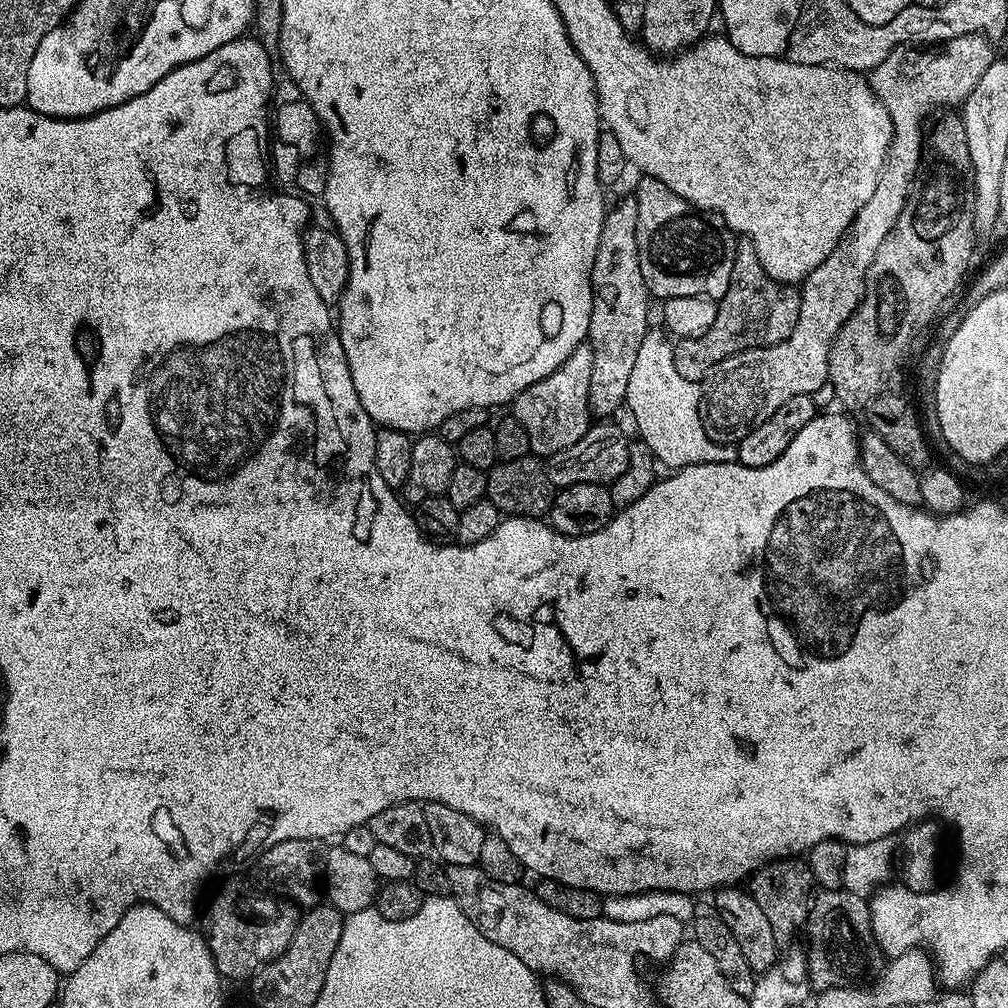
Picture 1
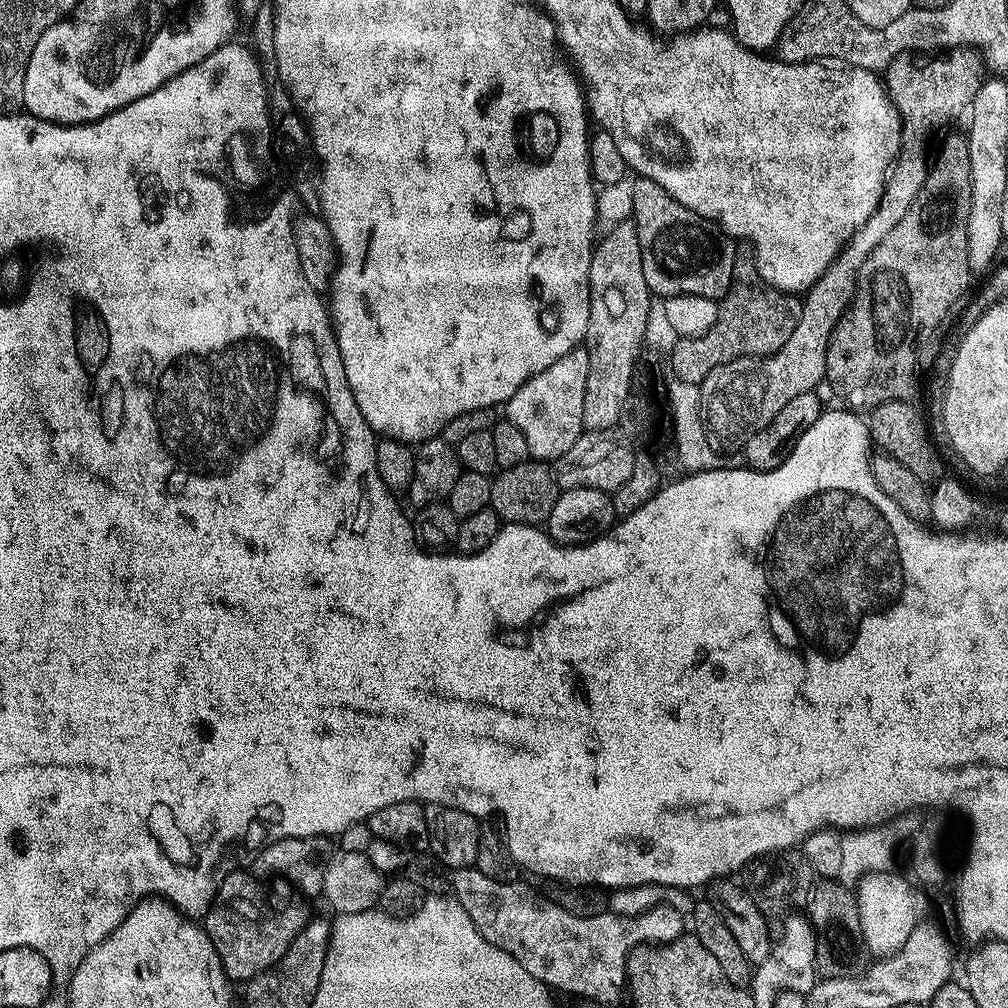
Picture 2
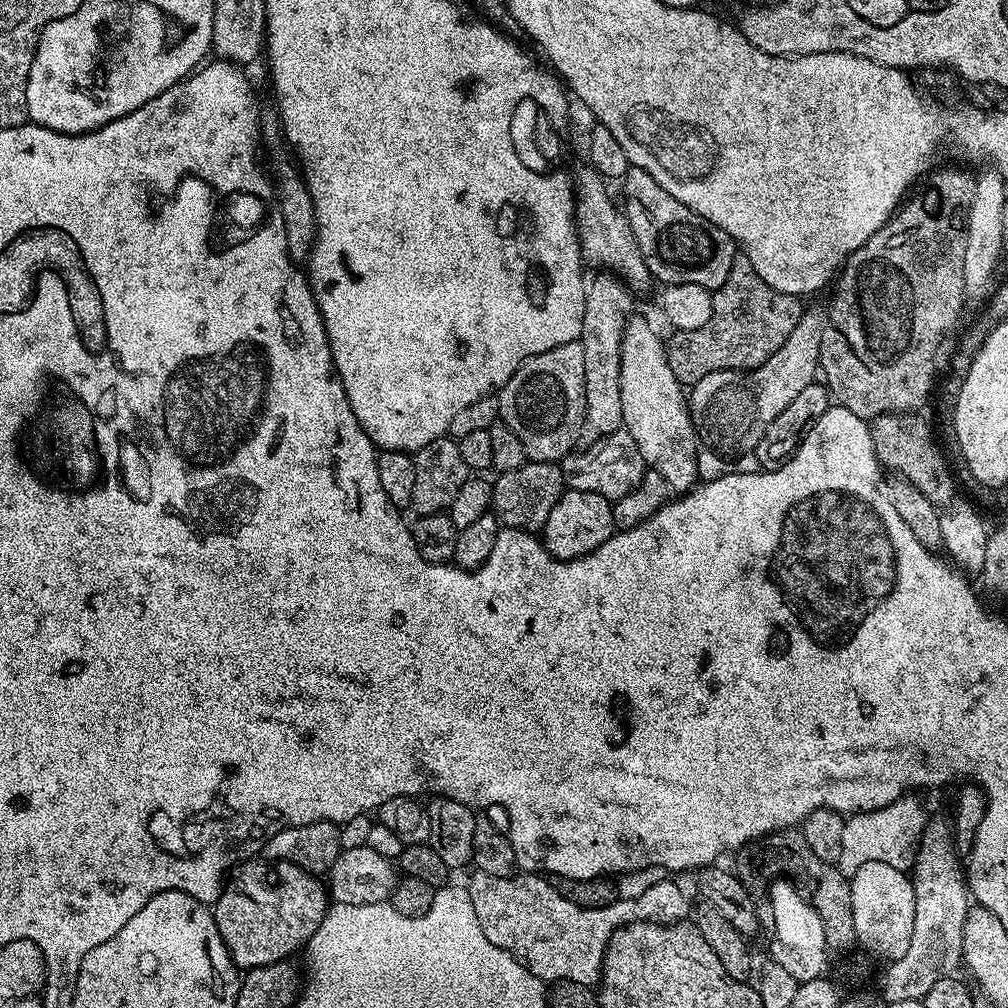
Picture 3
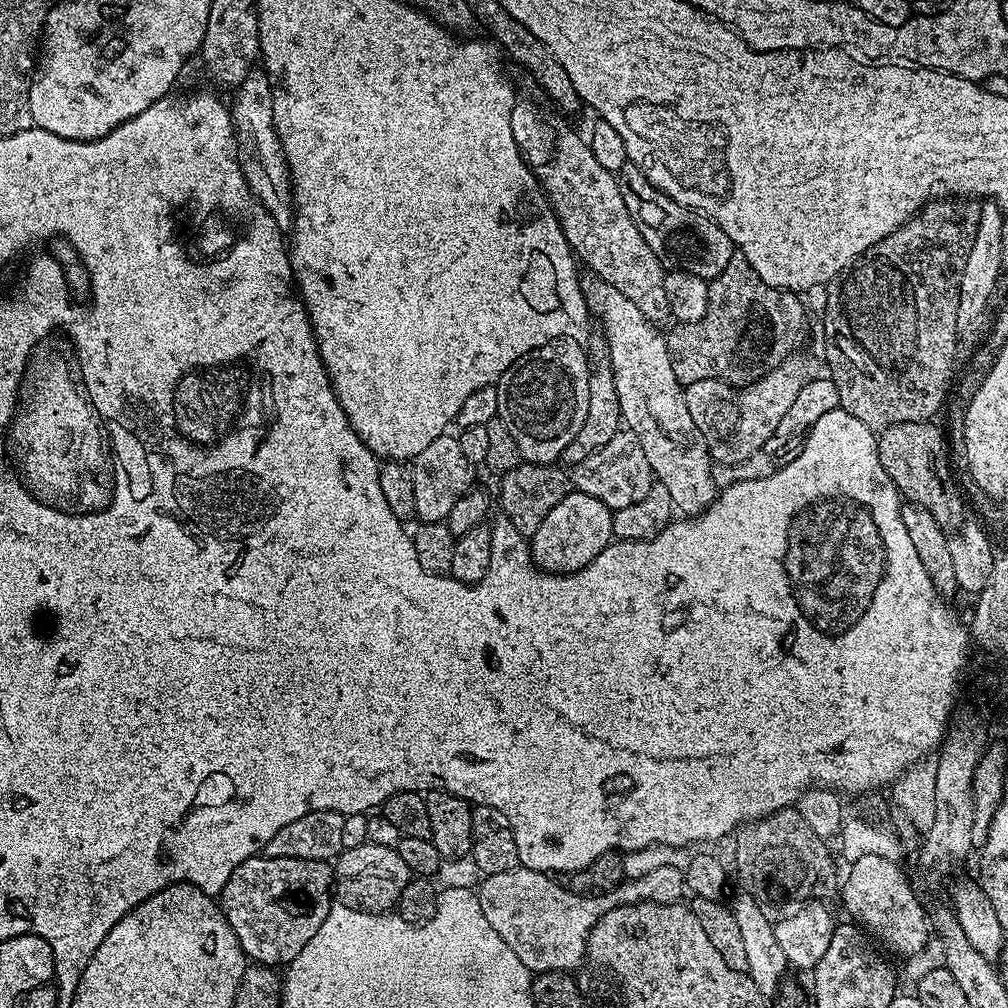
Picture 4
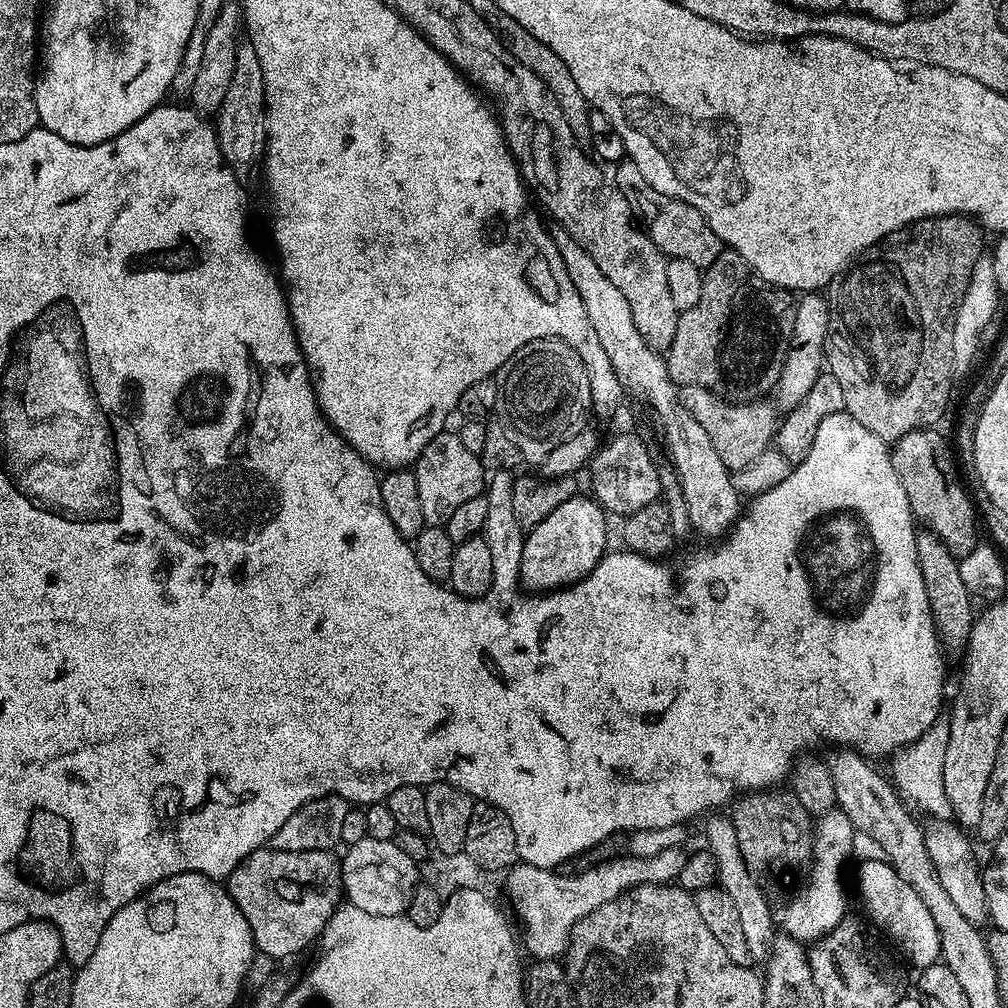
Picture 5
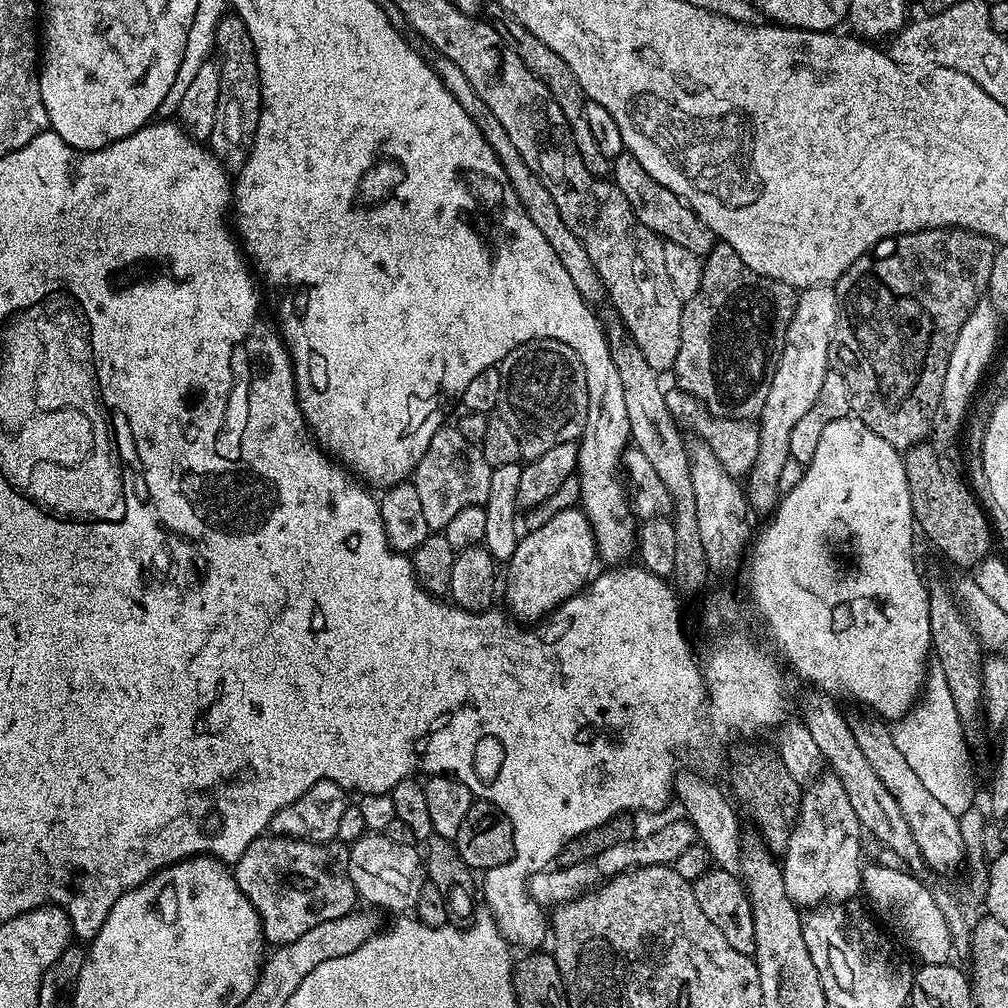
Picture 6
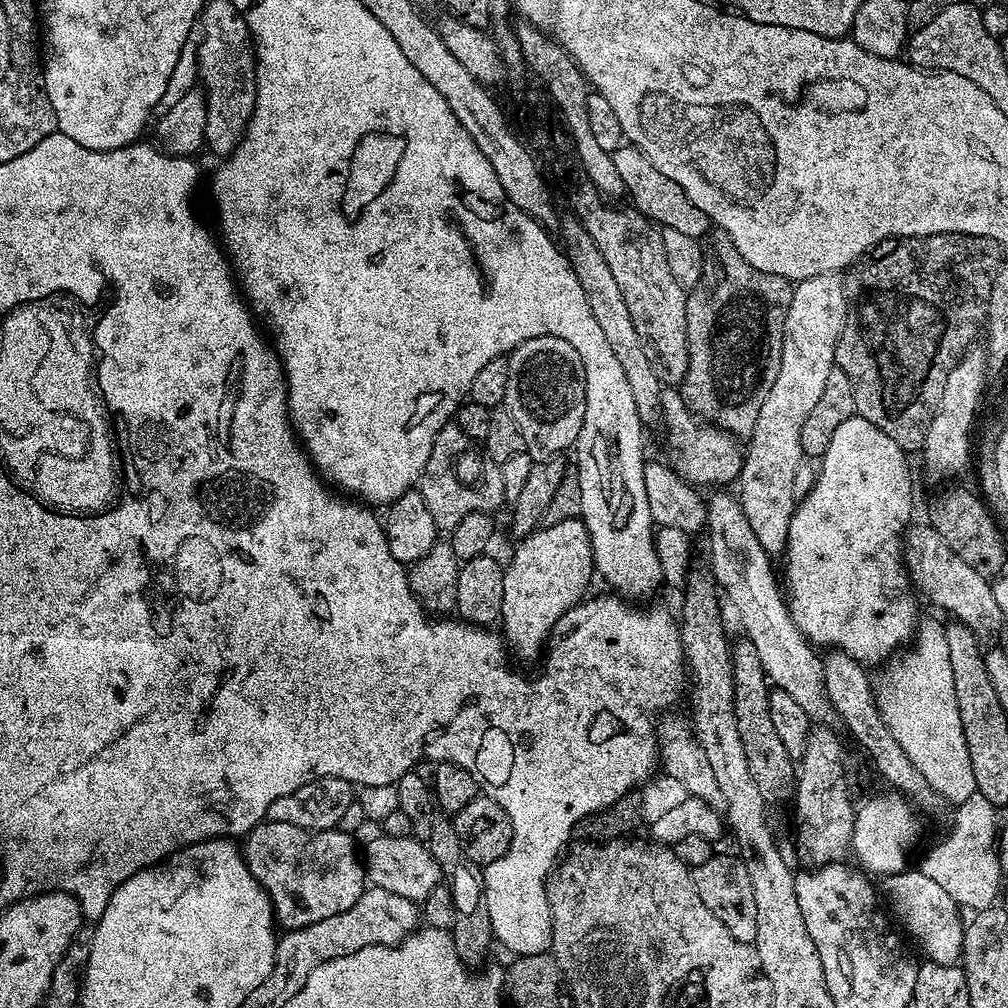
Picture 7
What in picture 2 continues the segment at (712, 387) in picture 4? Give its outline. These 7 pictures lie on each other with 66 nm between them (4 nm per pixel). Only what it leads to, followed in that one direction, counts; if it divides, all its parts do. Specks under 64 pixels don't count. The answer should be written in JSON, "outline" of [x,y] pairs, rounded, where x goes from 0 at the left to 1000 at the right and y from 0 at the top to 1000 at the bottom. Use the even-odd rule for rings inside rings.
{"outline":[[[946,48],[936,54],[899,52],[896,56],[887,58],[887,62],[881,64],[879,86],[888,99],[889,106],[895,112],[895,142],[892,156],[884,168],[881,182],[877,185],[877,192],[869,205],[868,212],[846,232],[839,245],[827,256],[827,260],[823,260],[815,276],[812,276],[801,290],[797,291],[792,323],[788,323],[788,331],[780,335],[780,343],[776,343],[776,347],[763,353],[737,353],[720,359],[716,363],[708,363],[708,367],[704,367],[704,371],[700,371],[700,375],[692,383],[695,418],[704,439],[714,448],[726,450],[729,444],[730,447],[737,445],[738,439],[748,431],[752,431],[752,427],[756,427],[756,423],[760,423],[760,419],[764,419],[764,415],[768,415],[768,411],[772,411],[772,407],[776,407],[776,403],[780,403],[784,395],[813,386],[813,377],[815,381],[819,373],[821,340],[825,329],[829,326],[829,321],[841,307],[846,291],[849,290],[849,273],[853,270],[855,260],[859,258],[863,248],[883,228],[887,228],[887,224],[891,224],[893,217],[899,213],[899,208],[907,204],[907,196],[919,181],[923,170],[922,156],[921,159],[917,156],[917,142],[921,139],[921,130],[924,129],[925,123],[940,123],[943,119],[950,118],[955,111],[957,114],[963,108],[974,82],[972,71],[974,72],[974,63],[969,53],[955,48]]]}

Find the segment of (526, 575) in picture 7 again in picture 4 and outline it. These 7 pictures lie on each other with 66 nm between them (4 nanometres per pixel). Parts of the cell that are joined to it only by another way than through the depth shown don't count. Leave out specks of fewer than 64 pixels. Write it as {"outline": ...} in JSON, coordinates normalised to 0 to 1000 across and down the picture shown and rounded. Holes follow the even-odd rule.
{"outline":[[[565,486],[546,510],[542,510],[538,522],[530,526],[526,534],[528,553],[532,562],[540,567],[572,567],[577,562],[585,562],[597,546],[606,540],[609,533],[607,530],[608,505],[603,504],[593,494],[585,494],[585,490]]]}

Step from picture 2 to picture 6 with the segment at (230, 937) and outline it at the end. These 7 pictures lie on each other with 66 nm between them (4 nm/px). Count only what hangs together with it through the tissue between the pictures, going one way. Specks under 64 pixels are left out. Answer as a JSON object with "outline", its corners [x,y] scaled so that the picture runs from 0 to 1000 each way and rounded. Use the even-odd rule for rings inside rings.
{"outline":[[[263,827],[252,831],[252,835],[248,835],[232,854],[232,868],[235,879],[250,893],[258,908],[263,934],[270,938],[292,935],[292,931],[300,931],[304,923],[312,923],[312,919],[319,919],[319,915],[344,909],[355,897],[351,875],[347,875],[345,866],[345,841],[336,835],[313,837],[287,829]]]}

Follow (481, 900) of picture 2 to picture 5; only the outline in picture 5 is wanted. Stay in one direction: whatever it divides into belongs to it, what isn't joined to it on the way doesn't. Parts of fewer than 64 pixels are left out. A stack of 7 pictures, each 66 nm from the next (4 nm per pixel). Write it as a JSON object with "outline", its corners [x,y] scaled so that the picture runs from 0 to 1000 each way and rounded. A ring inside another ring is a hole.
{"outline":[[[651,845],[648,849],[622,849],[616,847],[607,853],[580,860],[570,867],[561,867],[556,863],[535,861],[529,857],[513,855],[503,862],[504,893],[520,920],[518,940],[525,949],[529,947],[551,947],[563,938],[567,921],[593,899],[613,891],[624,881],[635,877],[661,877],[673,869],[673,849],[667,845]]]}

